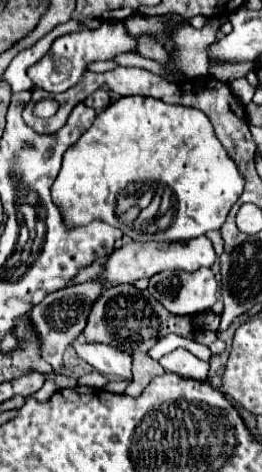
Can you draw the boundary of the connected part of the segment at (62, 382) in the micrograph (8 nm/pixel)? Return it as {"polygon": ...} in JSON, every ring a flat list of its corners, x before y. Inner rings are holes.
{"polygon":[[44,374,46,380,52,380,56,384,56,388,76,388,78,386,78,380,76,378,68,378,68,376,62,376,62,374]]}

